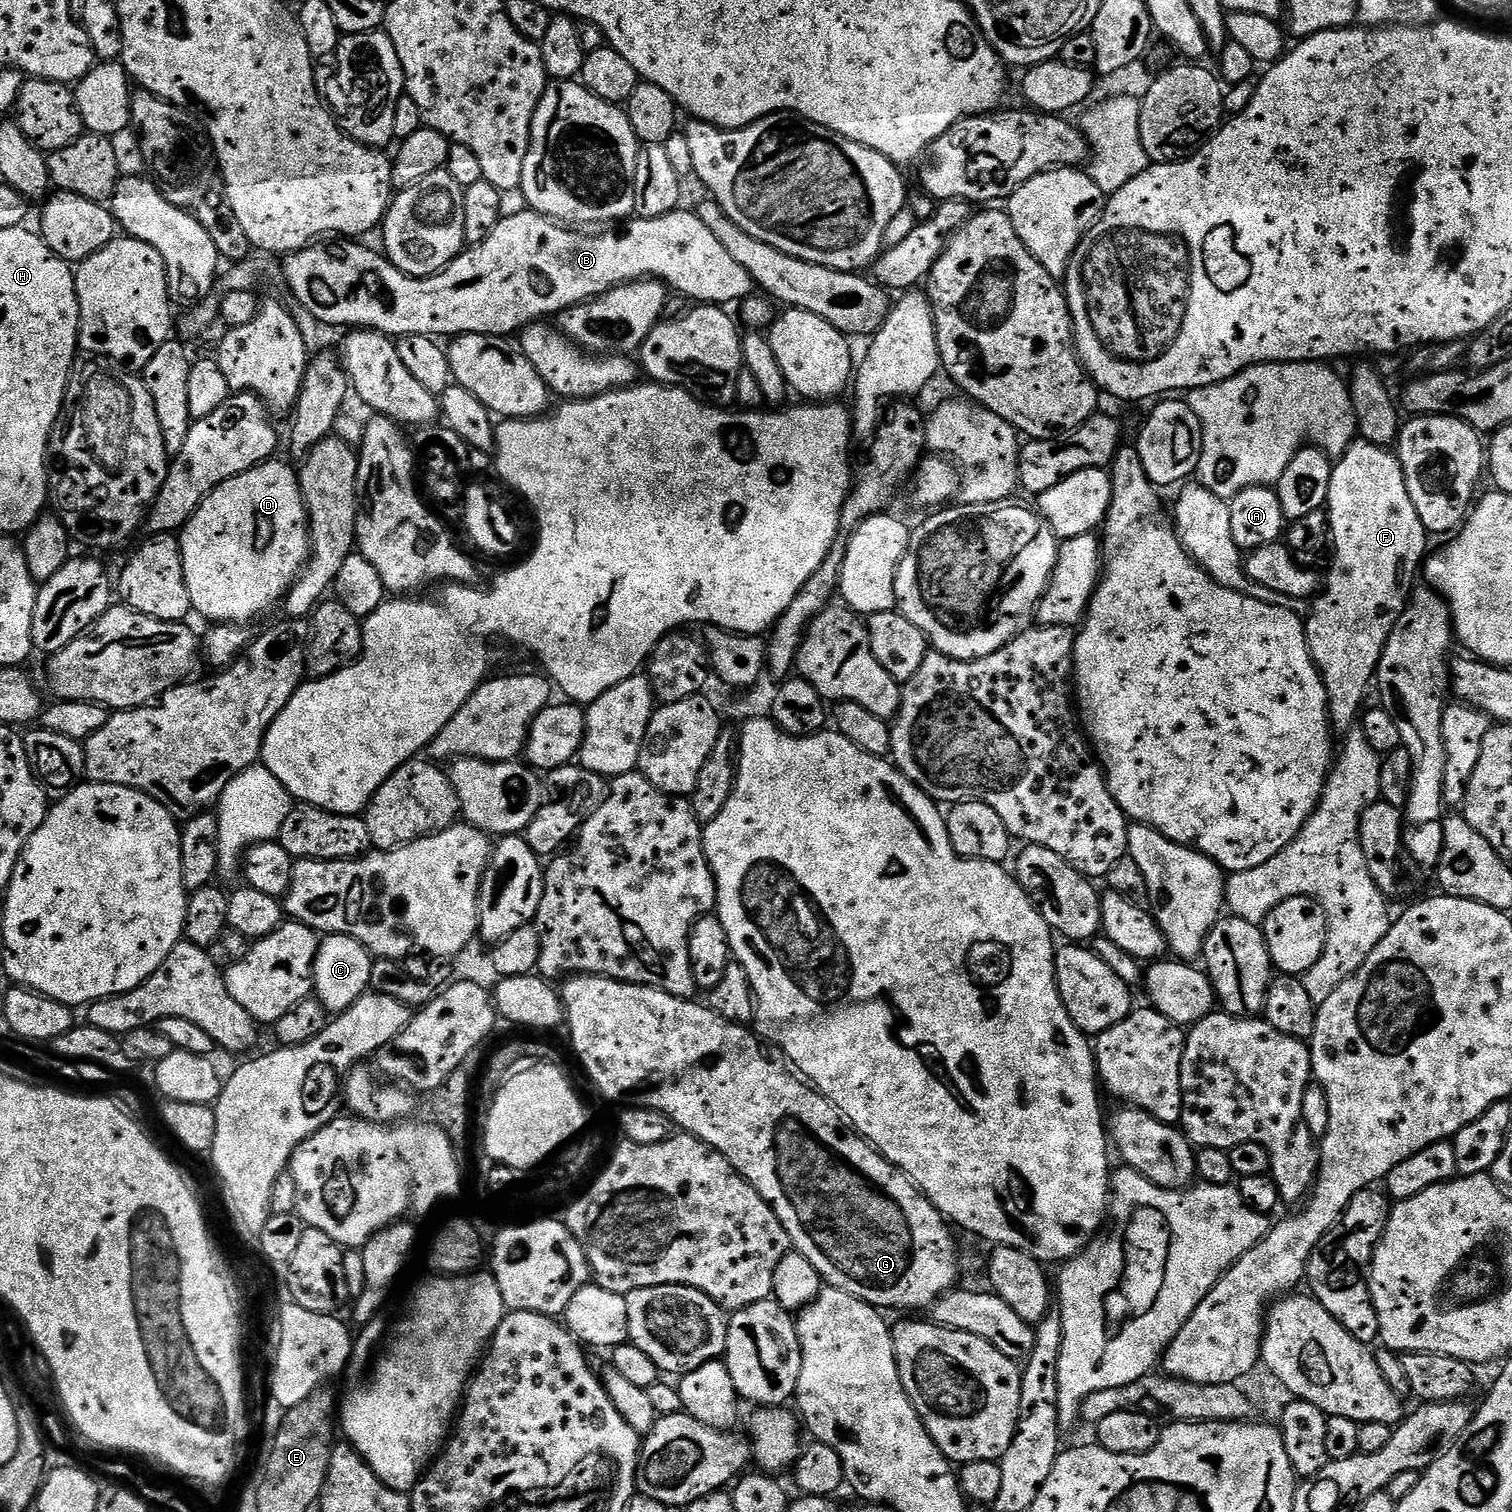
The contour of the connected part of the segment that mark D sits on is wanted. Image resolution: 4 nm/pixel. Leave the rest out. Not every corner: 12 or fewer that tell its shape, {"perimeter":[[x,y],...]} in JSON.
{"perimeter":[[295,467],[218,485],[179,533],[192,612],[247,625],[312,550]]}

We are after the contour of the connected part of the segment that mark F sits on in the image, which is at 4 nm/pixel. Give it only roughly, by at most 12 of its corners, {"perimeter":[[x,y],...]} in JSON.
{"perimeter":[[1395,451],[1333,463],[1306,617],[1328,719],[1361,719],[1429,551]]}

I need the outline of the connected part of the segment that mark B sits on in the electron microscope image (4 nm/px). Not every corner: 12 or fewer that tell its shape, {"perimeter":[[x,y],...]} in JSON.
{"perimeter":[[695,211],[597,236],[505,215],[434,276],[360,242],[283,257],[323,324],[508,338],[620,284],[753,295]]}

